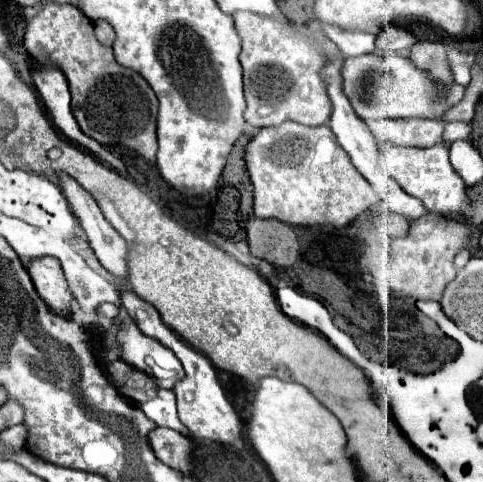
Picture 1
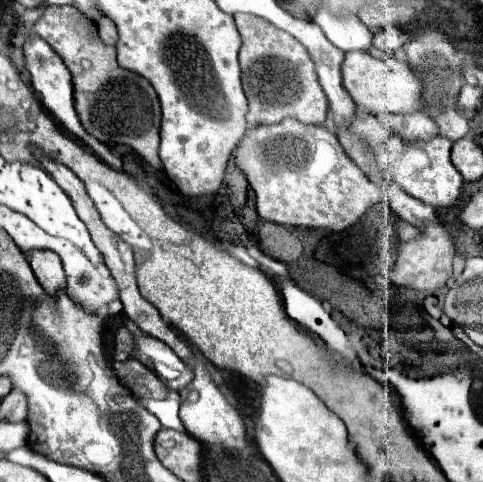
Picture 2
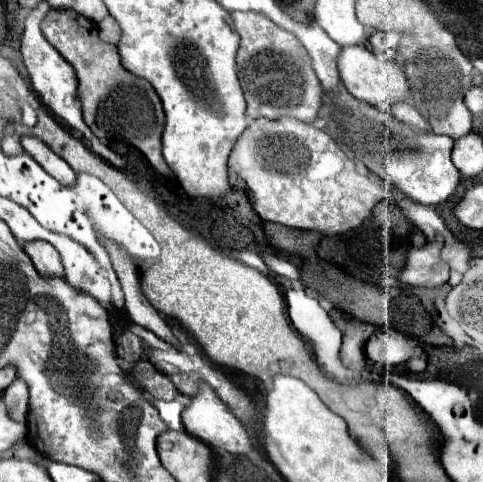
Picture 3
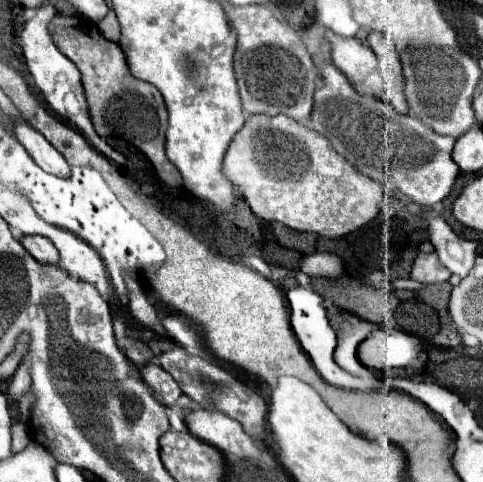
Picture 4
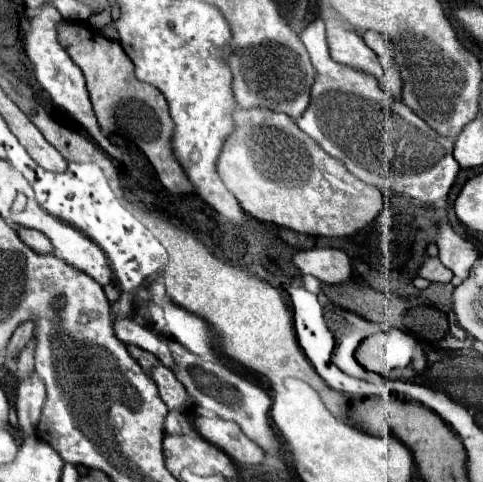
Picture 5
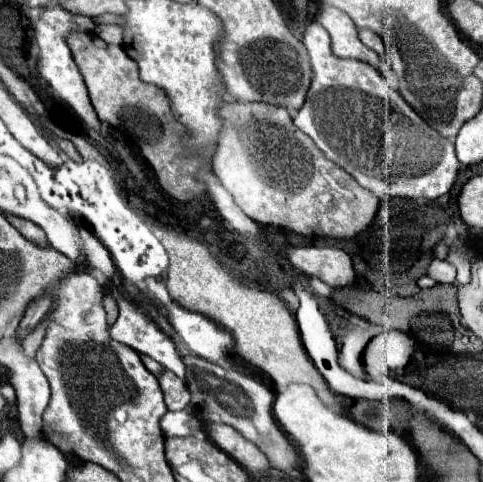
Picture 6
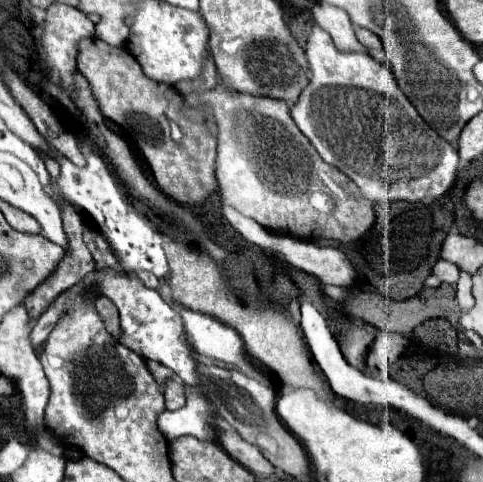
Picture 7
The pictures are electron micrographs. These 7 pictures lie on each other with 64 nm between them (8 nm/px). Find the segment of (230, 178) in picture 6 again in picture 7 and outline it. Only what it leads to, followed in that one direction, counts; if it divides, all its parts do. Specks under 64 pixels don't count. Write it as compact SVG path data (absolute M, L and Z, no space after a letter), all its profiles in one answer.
M224 86L208 90L202 98L212 106L218 124L218 156L216 156L216 180L230 206L240 210L244 216L254 218L258 224L270 230L284 230L288 234L306 238L312 234L322 234L326 238L336 238L340 242L352 242L362 236L374 222L374 202L372 216L362 204L360 190L350 182L338 168L322 162L310 140L296 128L288 106L282 100L254 98L248 94L230 92Z

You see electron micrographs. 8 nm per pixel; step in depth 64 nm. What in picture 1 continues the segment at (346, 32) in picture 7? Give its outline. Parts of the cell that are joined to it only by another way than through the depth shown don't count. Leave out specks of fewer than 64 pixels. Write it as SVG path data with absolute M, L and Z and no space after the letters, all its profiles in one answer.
M388 52L386 56L362 54L356 58L346 58L342 66L342 80L344 94L362 120L438 118L464 98L464 86L454 84L452 88L440 88L430 74L416 68L410 58L398 52Z

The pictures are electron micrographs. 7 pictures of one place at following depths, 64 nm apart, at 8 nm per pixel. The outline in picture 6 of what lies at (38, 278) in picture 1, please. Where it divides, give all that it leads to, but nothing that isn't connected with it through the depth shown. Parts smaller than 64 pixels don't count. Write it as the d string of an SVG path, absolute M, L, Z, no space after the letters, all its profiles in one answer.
M8 216L8 218L10 218L10 222L12 222L12 226L14 226L20 234L24 234L26 240L36 242L36 246L48 246L48 240L46 240L42 228L38 228L36 224L32 224L32 222L28 222L28 220L16 218L16 216Z

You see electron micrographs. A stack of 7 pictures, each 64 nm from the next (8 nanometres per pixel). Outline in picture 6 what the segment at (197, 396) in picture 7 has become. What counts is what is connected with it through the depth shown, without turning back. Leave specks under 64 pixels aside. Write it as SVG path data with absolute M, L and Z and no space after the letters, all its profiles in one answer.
M182 410L182 412L166 412L160 420L162 432L166 436L188 436L192 428L202 428L196 410Z

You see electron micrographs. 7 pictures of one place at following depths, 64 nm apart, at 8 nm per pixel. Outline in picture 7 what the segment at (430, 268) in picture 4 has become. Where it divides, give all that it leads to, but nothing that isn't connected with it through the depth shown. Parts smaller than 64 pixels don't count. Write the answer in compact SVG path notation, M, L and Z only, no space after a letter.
M438 260L438 262L434 264L434 268L432 268L432 274L438 276L440 282L456 284L456 282L458 282L460 270L458 270L456 264L452 264L452 262L448 262L448 260Z

